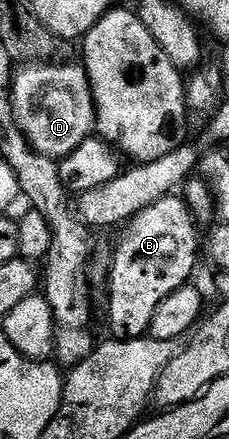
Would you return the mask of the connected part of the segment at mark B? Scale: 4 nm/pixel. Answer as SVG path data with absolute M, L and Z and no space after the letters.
M178 195L144 207L144 211L126 222L110 261L110 302L106 305L106 317L110 320L111 338L131 341L147 336L164 299L193 278L190 276L198 265L198 257L200 261L198 226L189 206Z

